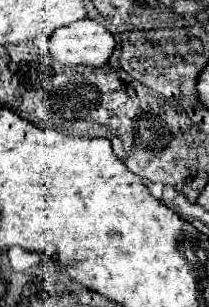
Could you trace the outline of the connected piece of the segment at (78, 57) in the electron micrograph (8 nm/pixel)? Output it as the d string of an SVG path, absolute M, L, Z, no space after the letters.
M92 19L56 29L48 41L48 55L64 65L102 67L110 59L112 49L112 33Z

